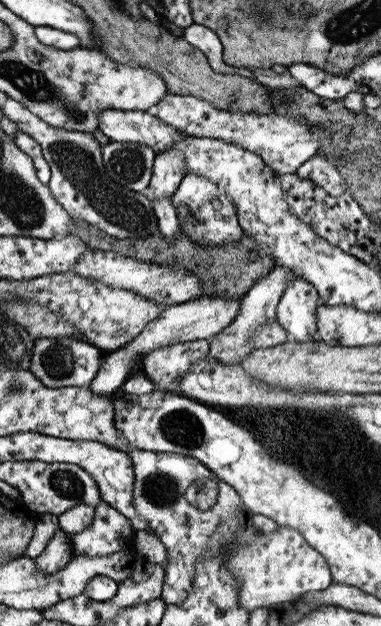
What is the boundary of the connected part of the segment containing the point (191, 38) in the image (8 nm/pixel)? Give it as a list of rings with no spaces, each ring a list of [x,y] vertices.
[[[193,23],[184,29],[183,38],[205,53],[209,65],[215,72],[224,75],[237,74],[251,80],[255,79],[254,74],[249,69],[244,68],[244,66],[234,67],[224,62],[222,58],[224,53],[222,42],[211,28],[207,28],[203,24]]]

